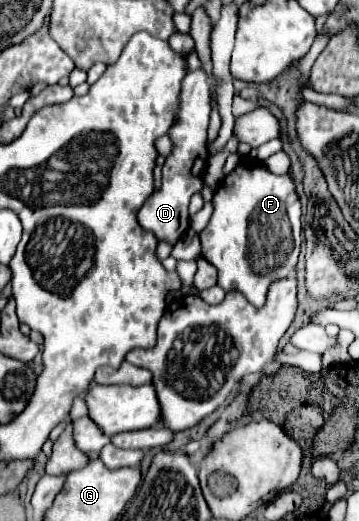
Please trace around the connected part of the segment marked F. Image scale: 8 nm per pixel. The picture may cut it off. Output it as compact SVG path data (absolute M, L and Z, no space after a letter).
M258 161L240 163L226 179L222 179L220 187L214 191L214 213L210 217L208 227L200 233L202 241L202 257L210 261L218 269L218 285L224 291L240 291L252 305L262 307L266 303L266 291L274 279L282 279L290 275L296 267L296 259L302 243L302 223L300 223L300 199L294 189L294 181L290 175L276 175L266 169L264 163Z

